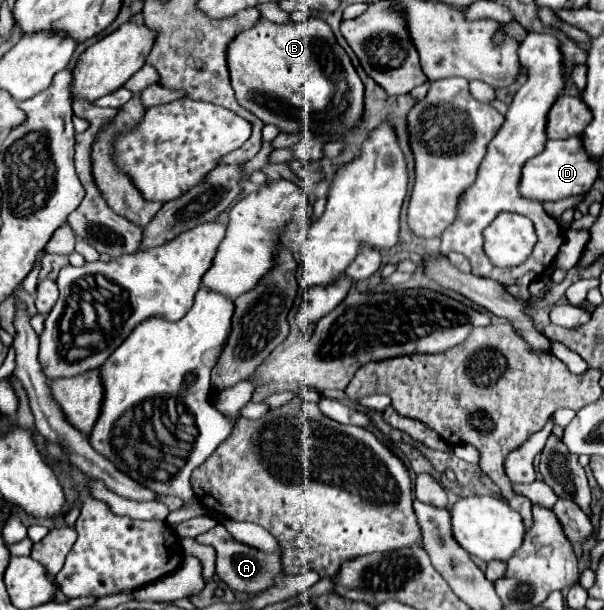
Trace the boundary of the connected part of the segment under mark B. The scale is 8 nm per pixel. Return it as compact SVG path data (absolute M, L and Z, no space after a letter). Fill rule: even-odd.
M310 16L302 24L276 24L260 18L250 30L232 38L228 72L238 104L264 124L278 126L280 132L350 132L364 110L364 84L348 54L336 42L332 28L320 18ZM310 112L326 120L310 120Z

